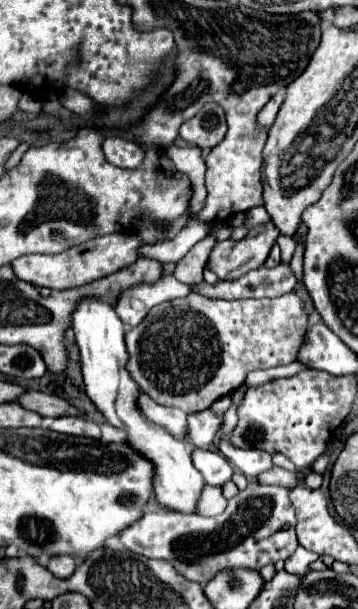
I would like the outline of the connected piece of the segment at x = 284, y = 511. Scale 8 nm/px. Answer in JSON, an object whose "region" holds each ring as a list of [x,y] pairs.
{"region":[[[258,484],[238,492],[238,496],[228,502],[228,508],[214,518],[148,506],[144,518],[140,518],[136,526],[130,526],[130,530],[124,530],[118,538],[130,552],[146,558],[162,558],[170,562],[182,578],[204,586],[222,570],[242,566],[258,572],[266,564],[290,558],[298,548],[294,526],[296,516],[288,500],[288,488]]]}

